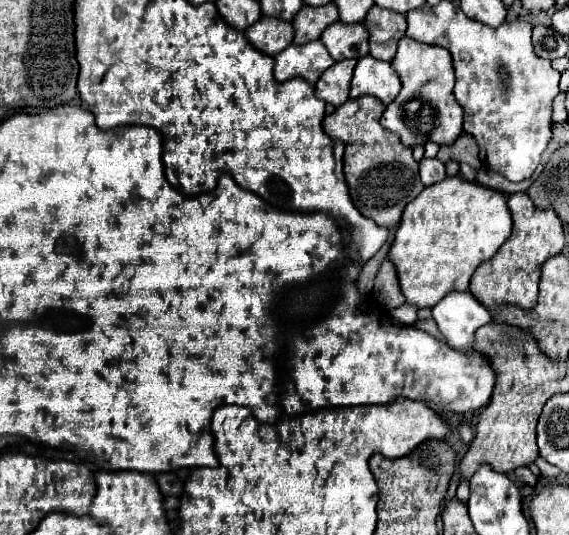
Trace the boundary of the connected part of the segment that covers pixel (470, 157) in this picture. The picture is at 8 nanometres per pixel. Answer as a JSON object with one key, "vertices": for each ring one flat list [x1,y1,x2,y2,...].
{"vertices":[[461,134,451,146,441,146,437,158,441,162,449,162,449,160,457,160,457,162,467,162,473,168,481,168,481,160,479,160,479,148,473,140,473,136,469,134]]}

